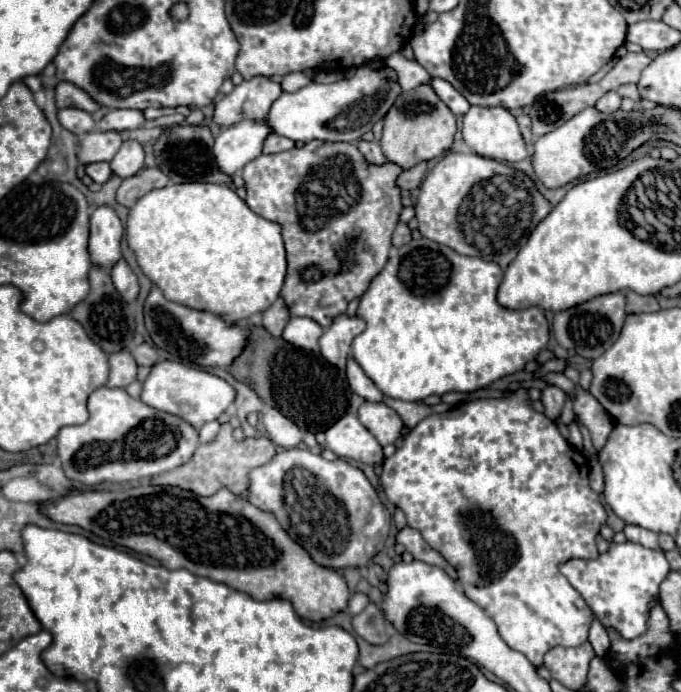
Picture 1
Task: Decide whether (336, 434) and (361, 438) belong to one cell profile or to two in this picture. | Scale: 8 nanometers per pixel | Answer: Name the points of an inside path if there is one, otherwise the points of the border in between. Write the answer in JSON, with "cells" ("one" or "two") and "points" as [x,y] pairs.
{"cells":"one","points":[[349,442]]}

